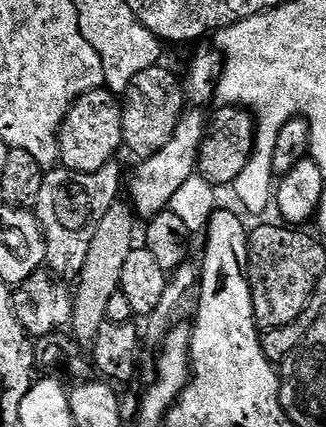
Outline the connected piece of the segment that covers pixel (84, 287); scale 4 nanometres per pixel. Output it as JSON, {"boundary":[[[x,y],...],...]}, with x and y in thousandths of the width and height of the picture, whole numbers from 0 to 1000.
{"boundary":[[[353,473],[331,489],[319,518],[301,522],[301,532],[282,543],[273,571],[264,581],[264,609],[245,637],[252,656],[233,672],[227,698],[227,745],[221,749],[221,785],[230,796],[285,799],[307,780],[307,761],[328,754],[331,705],[344,705],[350,689],[374,670],[380,649],[380,621],[393,621],[393,602],[417,585],[420,564],[429,560],[426,506],[408,482],[383,473]]]}

